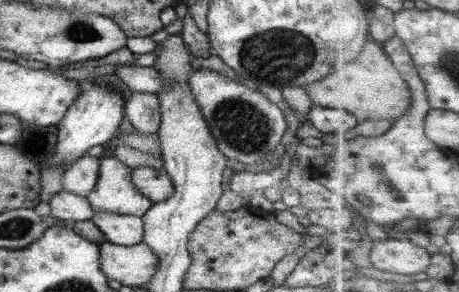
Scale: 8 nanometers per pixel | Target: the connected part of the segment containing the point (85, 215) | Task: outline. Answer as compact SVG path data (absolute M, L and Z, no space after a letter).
M60 191L47 202L51 214L66 222L92 220L93 208L87 197L81 197L68 191Z

